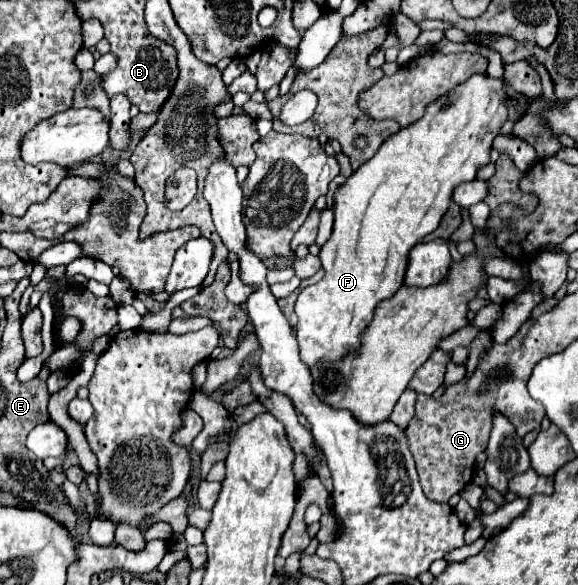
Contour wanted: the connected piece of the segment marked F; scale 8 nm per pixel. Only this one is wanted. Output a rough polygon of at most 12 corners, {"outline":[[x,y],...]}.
{"outline":[[474,74],[338,188],[306,366],[358,348],[454,186],[490,162],[504,80]]}

